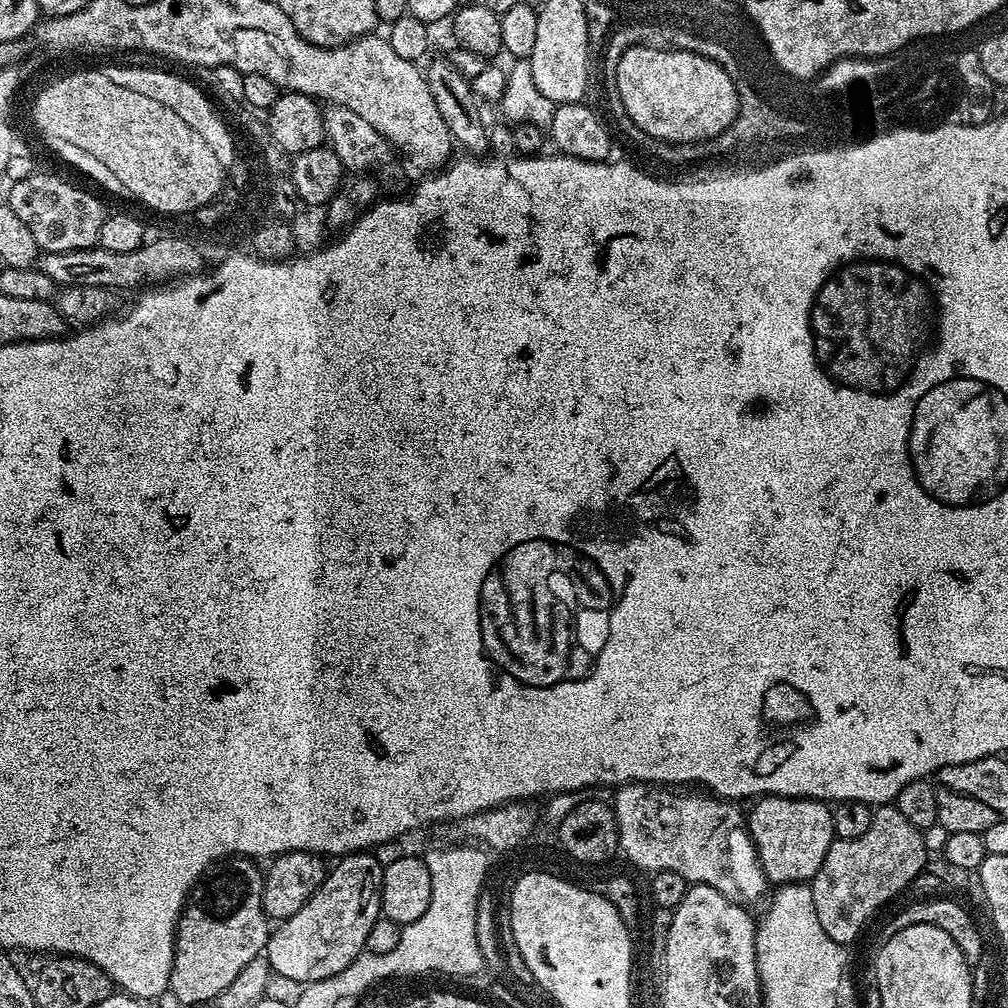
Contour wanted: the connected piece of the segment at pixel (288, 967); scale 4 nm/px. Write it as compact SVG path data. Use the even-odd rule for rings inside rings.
M354 852L337 859L333 863L336 865L333 868L331 865L330 871L325 875L316 893L306 902L306 906L302 906L298 914L294 914L288 920L279 921L271 929L266 955L274 972L283 974L285 978L294 978L304 985L313 984L322 978L330 978L346 970L346 966L350 966L350 962L354 962L354 958L365 951L370 928L382 916L380 887L384 869L381 861L376 861L372 856L375 855L368 852Z

